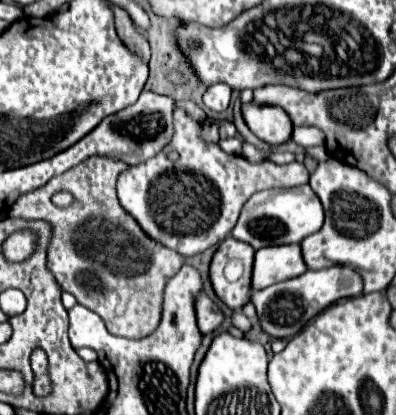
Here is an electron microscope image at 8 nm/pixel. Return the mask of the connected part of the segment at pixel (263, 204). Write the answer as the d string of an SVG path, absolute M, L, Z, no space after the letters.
M306 184L306 186L296 186L296 188L286 188L286 190L276 188L276 190L256 192L244 204L240 218L232 230L232 236L240 242L250 244L254 250L258 250L264 246L302 242L306 236L318 232L322 224L324 224L324 210L322 210L320 198Z

